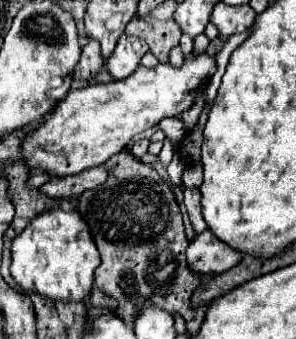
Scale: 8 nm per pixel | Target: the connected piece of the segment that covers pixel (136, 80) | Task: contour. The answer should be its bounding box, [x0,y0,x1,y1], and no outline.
[23,53,215,199]

